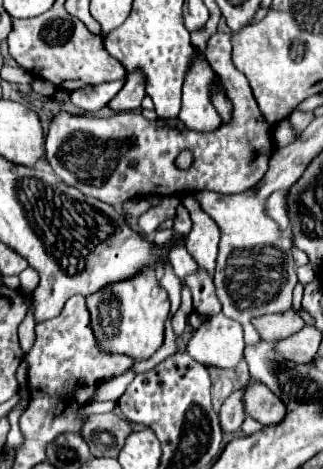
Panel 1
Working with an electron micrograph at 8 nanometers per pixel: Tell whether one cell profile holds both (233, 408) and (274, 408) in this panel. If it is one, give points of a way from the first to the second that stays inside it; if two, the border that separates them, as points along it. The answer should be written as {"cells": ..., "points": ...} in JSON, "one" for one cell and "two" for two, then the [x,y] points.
{"cells":"two","points":[[243,388],[243,400],[247,416]]}

